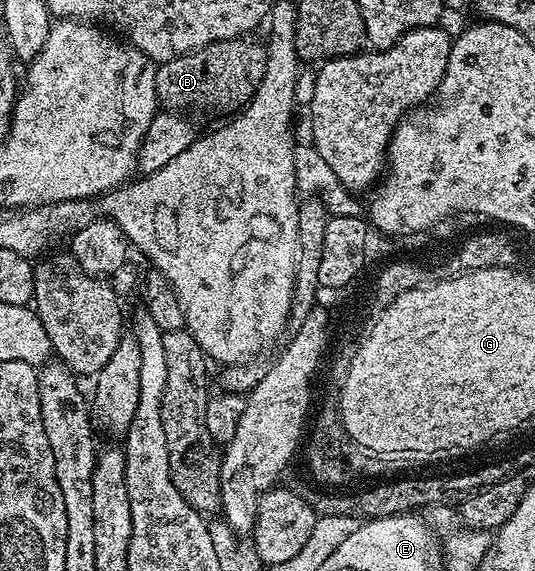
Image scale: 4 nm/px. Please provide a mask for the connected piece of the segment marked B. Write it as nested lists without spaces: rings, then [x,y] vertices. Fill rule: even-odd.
[[[243,36],[209,42],[204,48],[161,63],[154,71],[159,107],[170,112],[190,112],[188,110],[233,111],[245,106],[256,92],[260,80],[264,80],[266,63],[265,45],[252,39]]]

